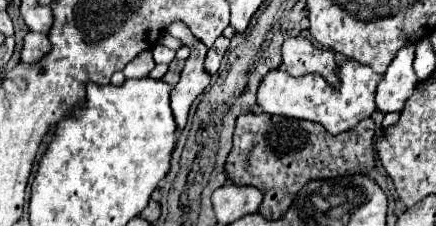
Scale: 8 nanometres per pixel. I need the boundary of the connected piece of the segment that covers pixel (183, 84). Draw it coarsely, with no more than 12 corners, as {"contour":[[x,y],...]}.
{"contour":[[179,22],[165,32],[191,50],[171,90],[173,118],[185,128],[191,104],[209,86],[207,48]]}

